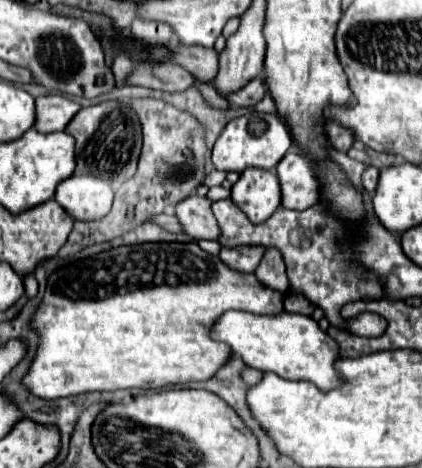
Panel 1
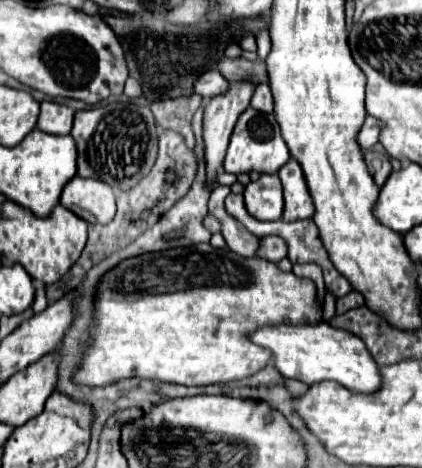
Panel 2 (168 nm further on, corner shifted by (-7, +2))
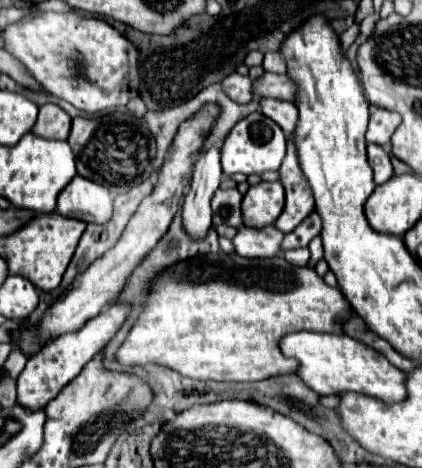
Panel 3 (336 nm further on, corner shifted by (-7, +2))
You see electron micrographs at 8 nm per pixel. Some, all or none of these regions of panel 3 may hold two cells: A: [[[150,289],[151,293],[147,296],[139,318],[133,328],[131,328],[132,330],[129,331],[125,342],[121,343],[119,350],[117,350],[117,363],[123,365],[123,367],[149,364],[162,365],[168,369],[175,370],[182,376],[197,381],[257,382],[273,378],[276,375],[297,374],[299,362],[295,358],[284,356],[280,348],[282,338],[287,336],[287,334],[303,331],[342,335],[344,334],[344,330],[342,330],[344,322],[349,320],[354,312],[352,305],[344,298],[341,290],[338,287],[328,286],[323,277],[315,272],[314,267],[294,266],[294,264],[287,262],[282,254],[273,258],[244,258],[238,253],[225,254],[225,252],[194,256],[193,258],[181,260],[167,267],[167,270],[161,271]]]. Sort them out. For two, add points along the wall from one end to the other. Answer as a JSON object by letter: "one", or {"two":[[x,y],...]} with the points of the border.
{"A":"one"}

